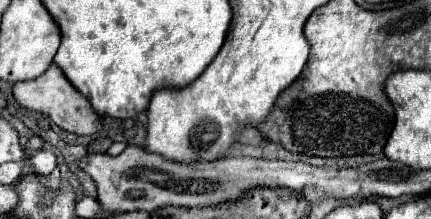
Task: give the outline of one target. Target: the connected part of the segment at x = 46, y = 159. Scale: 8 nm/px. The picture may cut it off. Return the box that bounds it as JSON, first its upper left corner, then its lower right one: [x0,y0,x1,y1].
[25,150,55,174]

